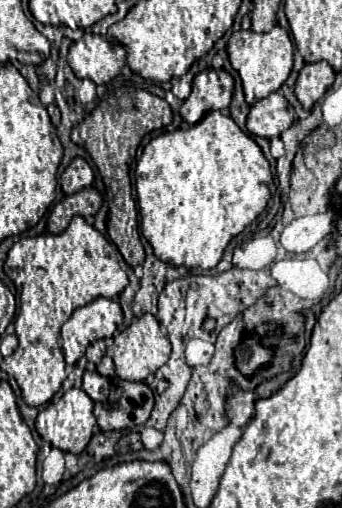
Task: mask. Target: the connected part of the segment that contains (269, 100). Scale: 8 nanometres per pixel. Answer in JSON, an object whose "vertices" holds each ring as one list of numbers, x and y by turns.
{"vertices":[[272,92,250,108,246,128,254,136,274,138,280,136,294,122,290,104,280,92]]}

